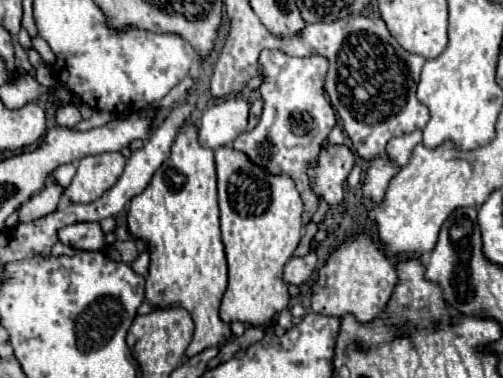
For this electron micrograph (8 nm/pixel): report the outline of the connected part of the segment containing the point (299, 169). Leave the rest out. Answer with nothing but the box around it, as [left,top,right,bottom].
[233,49,337,226]

